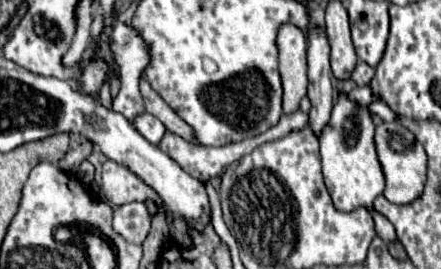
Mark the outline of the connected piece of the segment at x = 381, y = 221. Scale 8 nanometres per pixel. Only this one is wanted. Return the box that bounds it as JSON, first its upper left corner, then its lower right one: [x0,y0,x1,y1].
[372,210,396,242]

